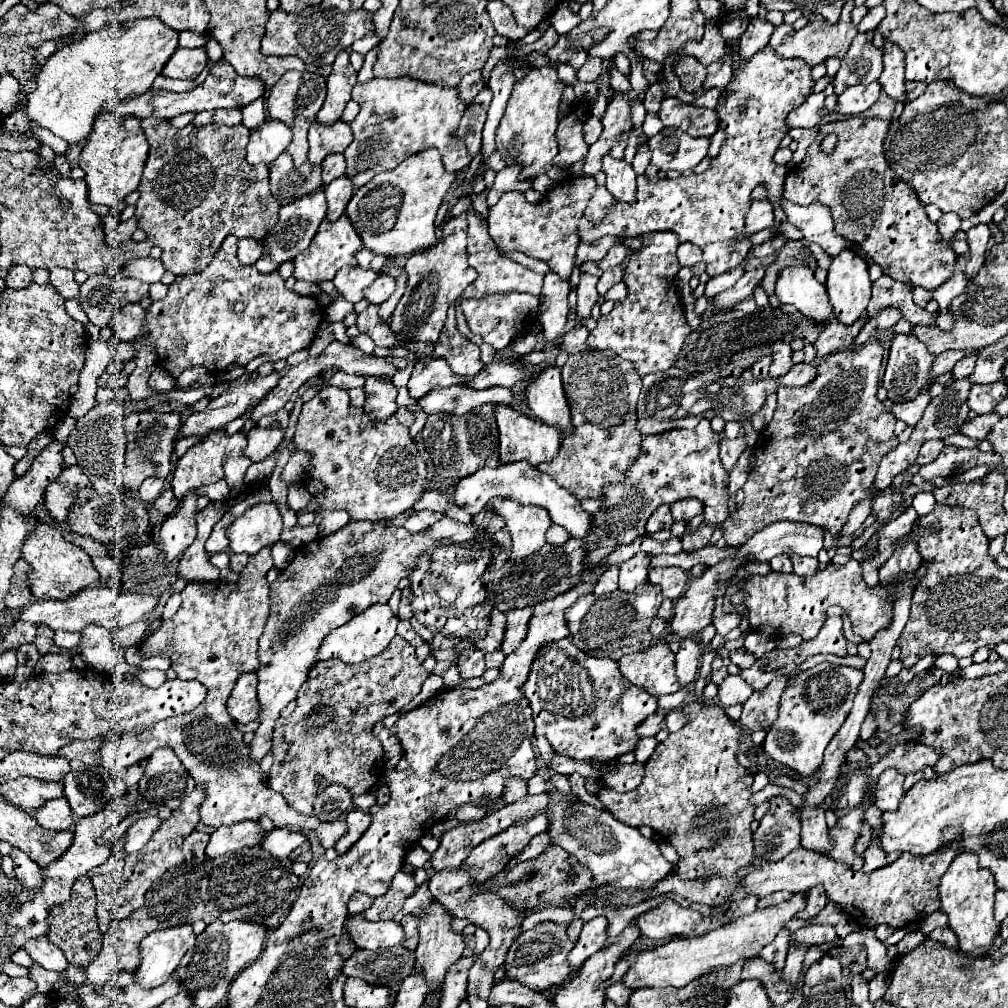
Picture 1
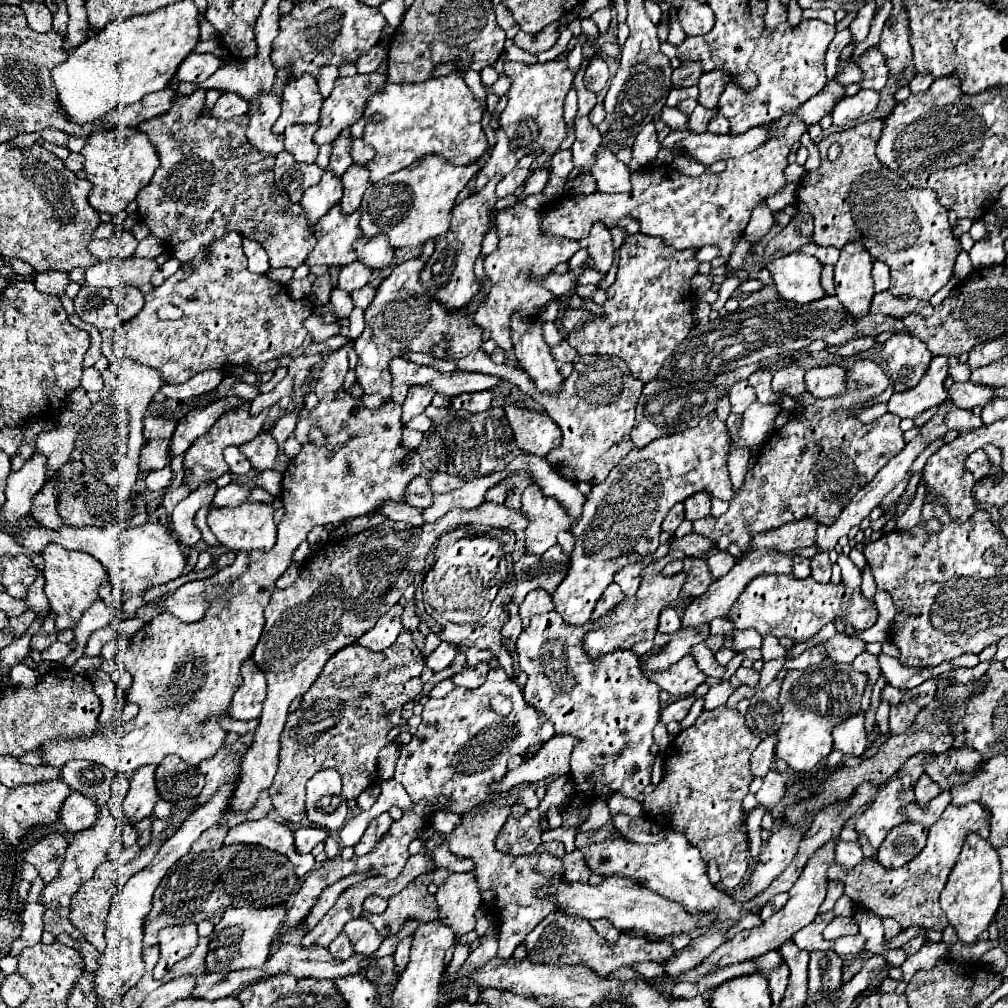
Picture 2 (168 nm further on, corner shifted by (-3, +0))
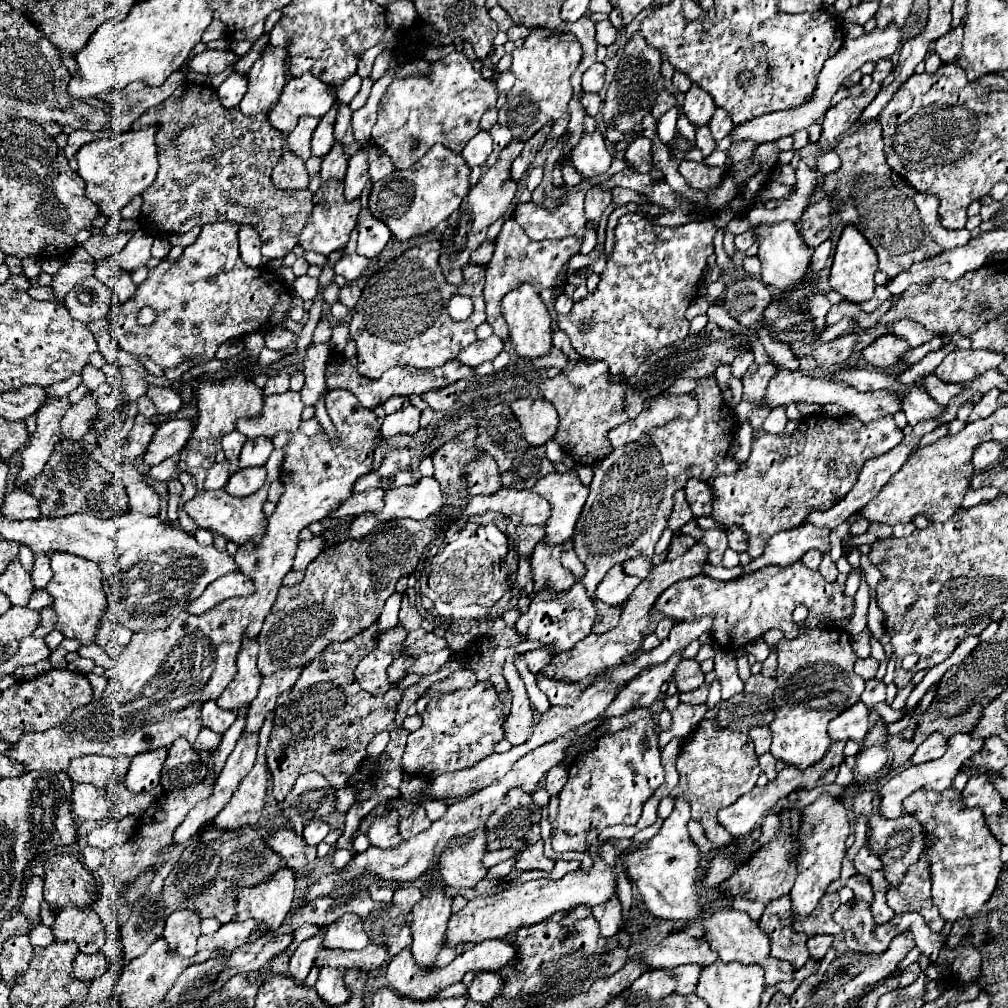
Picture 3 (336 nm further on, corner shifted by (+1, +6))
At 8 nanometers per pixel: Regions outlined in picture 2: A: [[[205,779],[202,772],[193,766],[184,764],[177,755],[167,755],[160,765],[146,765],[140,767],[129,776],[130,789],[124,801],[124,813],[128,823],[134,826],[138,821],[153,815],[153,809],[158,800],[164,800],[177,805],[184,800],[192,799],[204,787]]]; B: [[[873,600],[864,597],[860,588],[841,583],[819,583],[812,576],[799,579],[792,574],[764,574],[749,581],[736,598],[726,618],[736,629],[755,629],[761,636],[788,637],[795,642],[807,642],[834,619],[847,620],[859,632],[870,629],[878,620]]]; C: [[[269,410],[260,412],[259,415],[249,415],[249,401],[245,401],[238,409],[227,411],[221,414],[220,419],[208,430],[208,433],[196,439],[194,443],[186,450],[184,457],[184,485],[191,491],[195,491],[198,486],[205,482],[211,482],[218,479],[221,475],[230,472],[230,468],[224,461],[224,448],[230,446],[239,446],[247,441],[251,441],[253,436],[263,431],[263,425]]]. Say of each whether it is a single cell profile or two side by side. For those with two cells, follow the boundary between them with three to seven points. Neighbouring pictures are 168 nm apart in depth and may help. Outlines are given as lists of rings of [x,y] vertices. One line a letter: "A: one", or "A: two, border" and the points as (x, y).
A: two, border (157, 766), (154, 771), (154, 782), (157, 794), (161, 799)
B: one
C: one

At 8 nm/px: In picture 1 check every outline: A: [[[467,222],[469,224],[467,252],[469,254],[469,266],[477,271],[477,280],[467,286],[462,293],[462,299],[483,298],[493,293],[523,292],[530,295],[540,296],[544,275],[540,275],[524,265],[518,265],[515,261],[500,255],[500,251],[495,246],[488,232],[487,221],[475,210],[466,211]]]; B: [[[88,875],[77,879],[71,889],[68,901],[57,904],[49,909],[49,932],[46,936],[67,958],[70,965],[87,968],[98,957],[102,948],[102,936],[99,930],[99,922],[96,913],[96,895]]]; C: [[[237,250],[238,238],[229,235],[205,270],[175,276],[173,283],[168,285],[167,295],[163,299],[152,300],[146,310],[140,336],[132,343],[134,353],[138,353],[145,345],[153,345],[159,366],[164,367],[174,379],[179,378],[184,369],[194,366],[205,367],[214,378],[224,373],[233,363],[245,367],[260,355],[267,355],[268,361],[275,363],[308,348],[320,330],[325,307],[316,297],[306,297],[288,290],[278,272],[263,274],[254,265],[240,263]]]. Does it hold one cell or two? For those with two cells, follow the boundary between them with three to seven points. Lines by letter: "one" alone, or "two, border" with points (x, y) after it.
A: one
B: one
C: one

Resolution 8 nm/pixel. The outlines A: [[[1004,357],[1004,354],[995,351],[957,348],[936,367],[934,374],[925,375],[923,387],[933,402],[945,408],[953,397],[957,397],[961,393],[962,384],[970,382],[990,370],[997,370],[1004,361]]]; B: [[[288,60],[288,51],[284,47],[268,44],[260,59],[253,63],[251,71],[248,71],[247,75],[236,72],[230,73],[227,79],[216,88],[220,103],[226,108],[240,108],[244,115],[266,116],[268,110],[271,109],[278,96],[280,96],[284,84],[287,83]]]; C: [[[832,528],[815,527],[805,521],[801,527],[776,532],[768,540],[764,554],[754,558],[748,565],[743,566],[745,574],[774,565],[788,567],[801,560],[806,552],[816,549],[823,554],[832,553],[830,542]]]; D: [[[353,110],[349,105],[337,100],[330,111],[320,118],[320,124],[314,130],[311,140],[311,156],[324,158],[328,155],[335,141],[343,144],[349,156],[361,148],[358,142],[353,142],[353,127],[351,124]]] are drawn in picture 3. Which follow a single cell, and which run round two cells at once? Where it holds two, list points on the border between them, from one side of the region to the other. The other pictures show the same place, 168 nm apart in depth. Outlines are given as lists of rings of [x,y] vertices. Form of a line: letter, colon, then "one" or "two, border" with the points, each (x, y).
A: two, border (934, 374), (946, 382), (961, 384)
B: two, border (247, 75), (247, 85), (243, 96), (239, 100), (239, 107)
C: one
D: two, border (335, 103), (337, 110), (332, 131), (335, 140)

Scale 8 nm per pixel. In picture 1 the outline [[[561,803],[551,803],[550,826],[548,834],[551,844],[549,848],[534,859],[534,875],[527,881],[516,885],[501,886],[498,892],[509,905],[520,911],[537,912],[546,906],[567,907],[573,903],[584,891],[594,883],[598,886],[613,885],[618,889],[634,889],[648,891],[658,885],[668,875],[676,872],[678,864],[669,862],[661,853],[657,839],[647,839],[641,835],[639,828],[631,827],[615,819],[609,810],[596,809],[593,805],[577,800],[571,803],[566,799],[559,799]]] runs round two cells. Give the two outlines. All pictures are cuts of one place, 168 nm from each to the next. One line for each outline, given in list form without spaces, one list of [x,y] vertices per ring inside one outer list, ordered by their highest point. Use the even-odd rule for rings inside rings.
[[[563,798],[559,800],[561,803],[555,805],[553,802],[549,808],[551,822],[547,832],[551,844],[561,847],[581,862],[581,865],[589,868],[594,884],[648,891],[676,872],[678,864],[666,859],[657,839],[643,837],[639,828],[618,821],[609,810],[596,809],[580,800],[575,803]]]
[[[557,845],[549,848],[534,859],[534,875],[527,881],[516,885],[501,886],[498,892],[509,905],[520,911],[537,912],[546,906],[567,907],[593,884],[593,874],[585,865]]]

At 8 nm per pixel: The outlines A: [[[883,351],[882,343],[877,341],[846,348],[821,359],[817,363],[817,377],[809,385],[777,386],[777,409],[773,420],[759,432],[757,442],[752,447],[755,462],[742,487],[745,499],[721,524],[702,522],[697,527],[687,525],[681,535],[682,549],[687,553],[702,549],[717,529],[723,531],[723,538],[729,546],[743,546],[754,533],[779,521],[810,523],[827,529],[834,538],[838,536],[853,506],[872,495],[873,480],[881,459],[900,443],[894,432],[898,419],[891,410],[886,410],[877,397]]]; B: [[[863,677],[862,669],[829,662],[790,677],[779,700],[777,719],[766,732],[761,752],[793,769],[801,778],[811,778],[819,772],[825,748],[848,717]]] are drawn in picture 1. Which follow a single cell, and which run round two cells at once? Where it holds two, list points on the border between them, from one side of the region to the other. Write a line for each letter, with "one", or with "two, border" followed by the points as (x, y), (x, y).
A: one
B: one

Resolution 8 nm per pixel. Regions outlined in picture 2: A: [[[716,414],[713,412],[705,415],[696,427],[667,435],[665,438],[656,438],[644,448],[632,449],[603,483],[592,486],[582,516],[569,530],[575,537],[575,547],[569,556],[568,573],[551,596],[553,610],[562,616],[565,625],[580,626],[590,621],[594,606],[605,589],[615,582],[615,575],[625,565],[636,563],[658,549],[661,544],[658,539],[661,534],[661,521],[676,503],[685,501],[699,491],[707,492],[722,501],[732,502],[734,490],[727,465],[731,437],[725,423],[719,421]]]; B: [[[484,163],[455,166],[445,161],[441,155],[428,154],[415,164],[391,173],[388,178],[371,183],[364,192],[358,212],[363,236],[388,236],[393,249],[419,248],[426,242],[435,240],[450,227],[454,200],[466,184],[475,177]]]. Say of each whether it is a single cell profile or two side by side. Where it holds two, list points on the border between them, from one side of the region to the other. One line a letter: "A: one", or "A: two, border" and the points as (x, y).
A: one
B: one

